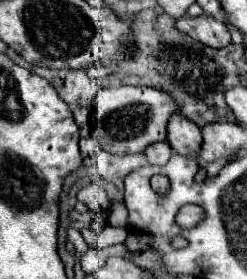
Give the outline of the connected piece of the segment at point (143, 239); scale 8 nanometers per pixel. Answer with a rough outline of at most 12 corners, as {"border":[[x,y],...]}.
{"border":[[130,232],[125,244],[129,251],[150,247],[147,234]]}

